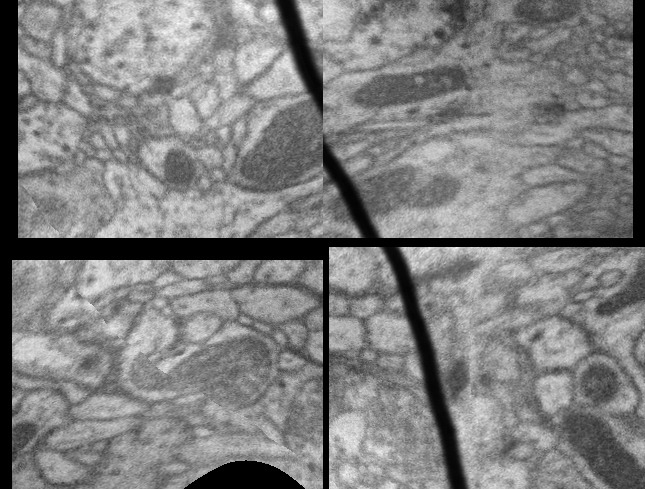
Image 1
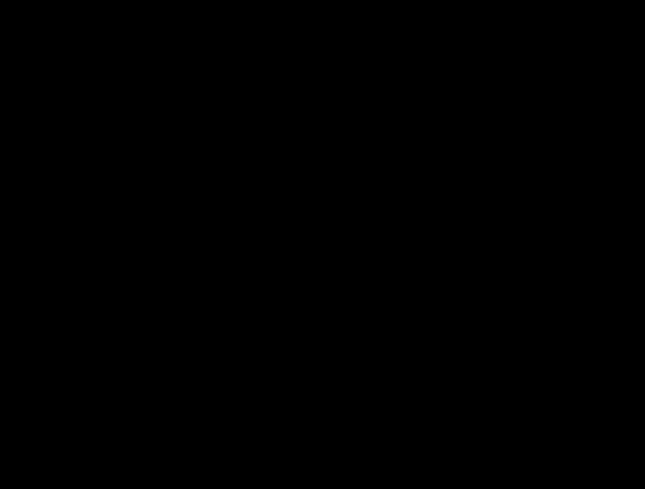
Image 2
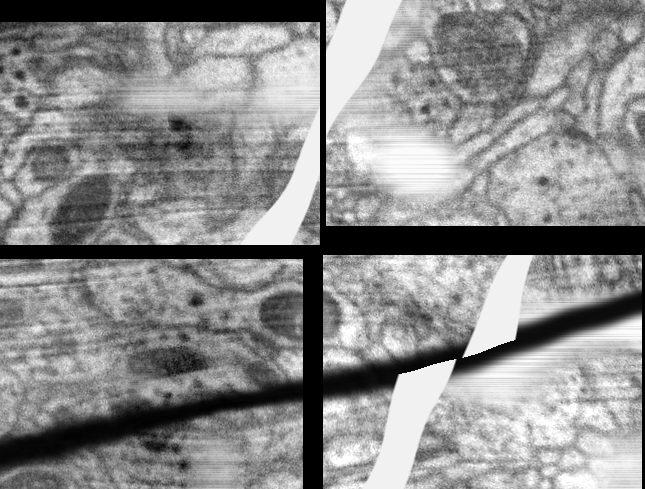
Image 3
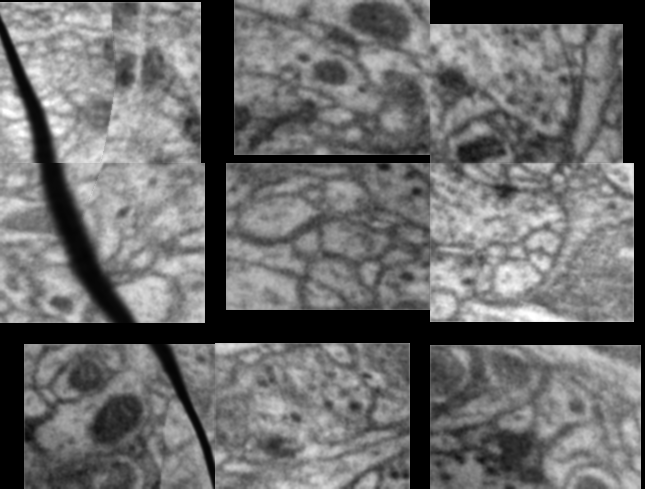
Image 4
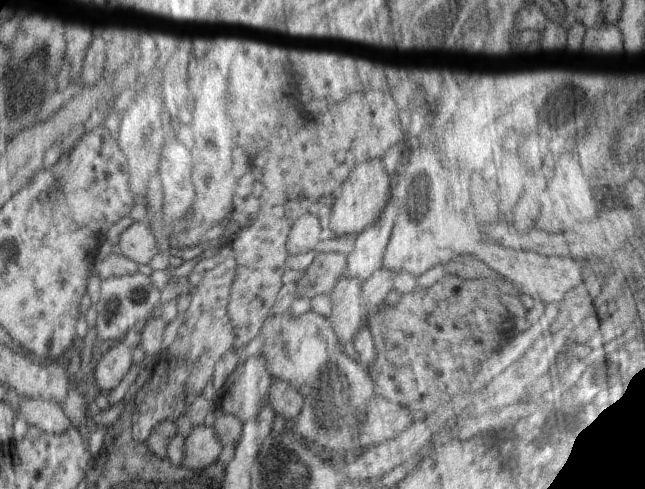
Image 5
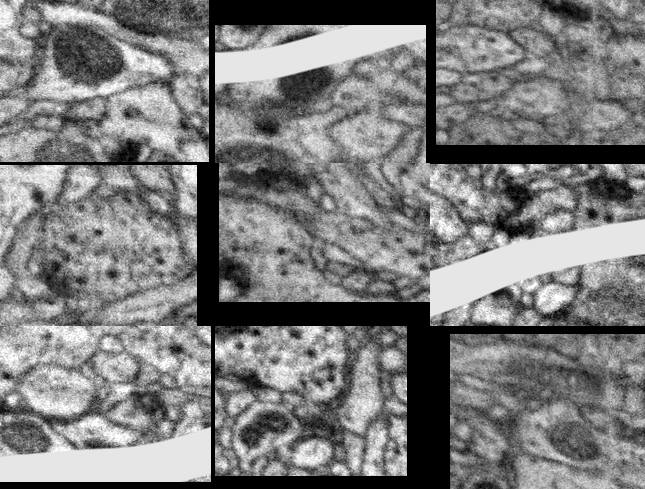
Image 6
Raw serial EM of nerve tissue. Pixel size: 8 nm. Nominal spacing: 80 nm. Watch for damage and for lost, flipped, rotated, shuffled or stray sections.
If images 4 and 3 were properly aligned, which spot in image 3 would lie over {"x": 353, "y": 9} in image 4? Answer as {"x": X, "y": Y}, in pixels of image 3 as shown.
{"x": 266, "y": 308}

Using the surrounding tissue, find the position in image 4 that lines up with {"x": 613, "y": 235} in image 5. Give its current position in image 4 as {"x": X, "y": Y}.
{"x": 184, "y": 467}

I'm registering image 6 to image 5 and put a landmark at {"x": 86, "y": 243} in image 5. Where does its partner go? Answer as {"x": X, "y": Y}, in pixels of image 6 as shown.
{"x": 239, "y": 365}

